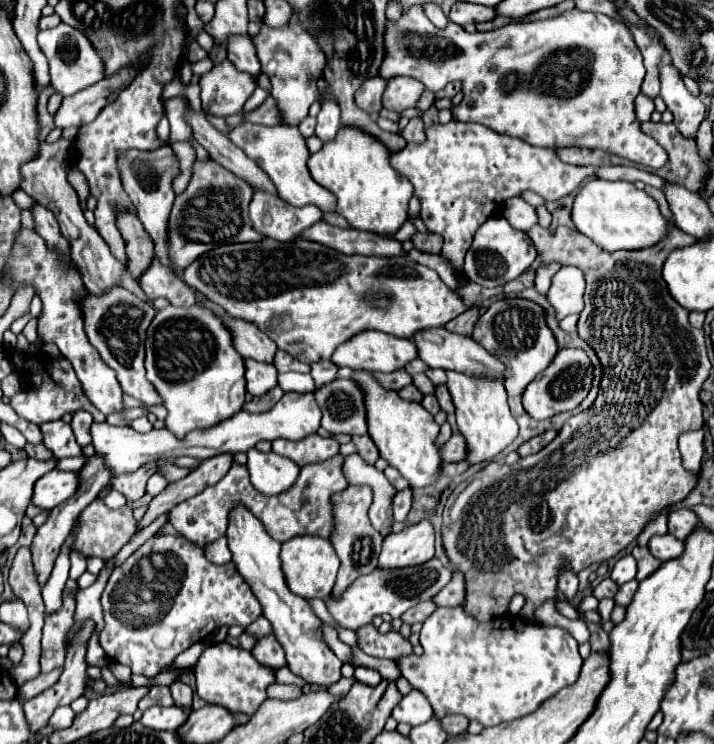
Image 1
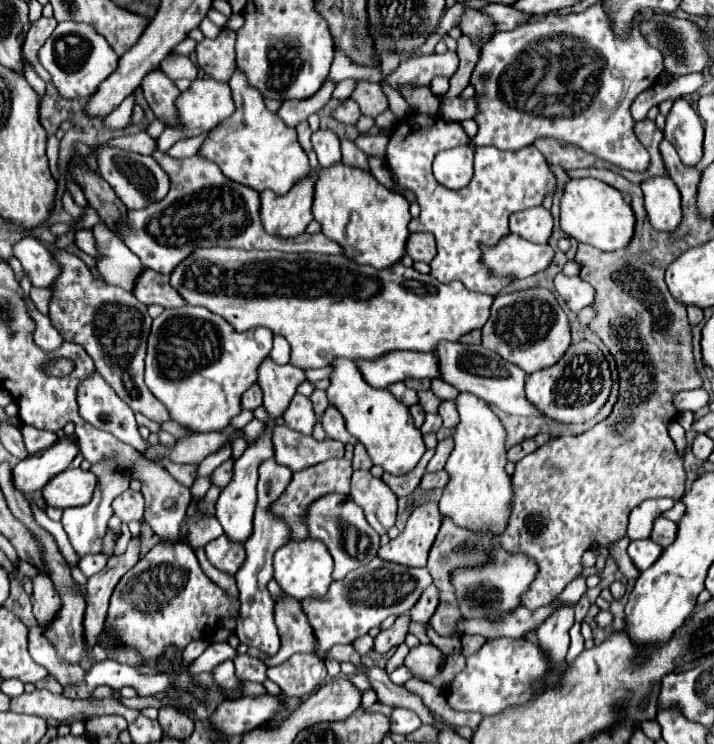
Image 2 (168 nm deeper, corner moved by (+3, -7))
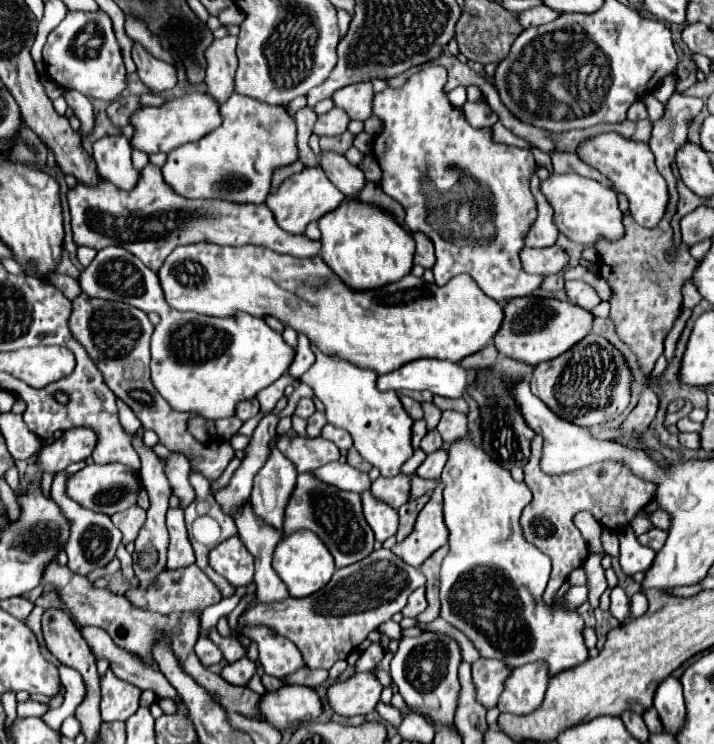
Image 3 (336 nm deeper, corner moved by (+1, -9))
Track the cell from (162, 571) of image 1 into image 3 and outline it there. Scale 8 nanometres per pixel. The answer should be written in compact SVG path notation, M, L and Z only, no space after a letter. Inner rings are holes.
M193 563L185 569L165 569L157 575L155 585L149 587L141 587L141 585L133 585L127 589L125 599L141 609L153 611L153 613L161 613L161 615L169 615L169 613L203 613L203 609L207 609L209 605L215 605L221 601L221 593L219 589L209 581L209 577Z

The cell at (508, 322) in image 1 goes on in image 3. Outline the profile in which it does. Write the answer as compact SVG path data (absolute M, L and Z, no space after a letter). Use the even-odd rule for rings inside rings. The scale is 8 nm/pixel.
M537 295L507 299L503 313L505 313L503 323L493 337L497 351L505 357L511 357L531 367L543 361L551 361L569 351L589 333L593 321L593 315L589 311L569 301L561 301L555 297L537 297Z

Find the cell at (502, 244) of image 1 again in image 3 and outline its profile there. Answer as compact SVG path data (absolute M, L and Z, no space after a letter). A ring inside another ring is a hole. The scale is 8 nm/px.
M557 245L553 247L545 247L545 249L529 249L529 247L523 247L521 249L521 265L527 273L537 273L541 277L545 275L553 275L553 273L559 273L569 257L563 249L559 249Z

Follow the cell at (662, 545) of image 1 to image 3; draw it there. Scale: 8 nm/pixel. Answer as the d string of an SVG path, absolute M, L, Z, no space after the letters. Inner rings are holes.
M621 529L619 533L619 541L621 541L621 569L625 575L633 575L639 571L647 571L655 559L655 551L641 545L631 529Z

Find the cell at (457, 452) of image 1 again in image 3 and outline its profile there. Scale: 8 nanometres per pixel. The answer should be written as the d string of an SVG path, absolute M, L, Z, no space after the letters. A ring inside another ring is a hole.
M437 449L437 451L427 455L423 465L417 469L417 475L423 477L423 479L439 479L441 471L445 467L445 461L447 461L447 451L445 449Z

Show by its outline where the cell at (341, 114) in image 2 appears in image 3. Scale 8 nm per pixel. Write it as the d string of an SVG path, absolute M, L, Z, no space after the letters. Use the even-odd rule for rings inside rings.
M333 107L329 113L319 115L313 133L317 133L317 135L329 135L329 137L341 135L343 131L347 131L349 121L351 121L351 119L349 119L349 115L347 115L343 109Z

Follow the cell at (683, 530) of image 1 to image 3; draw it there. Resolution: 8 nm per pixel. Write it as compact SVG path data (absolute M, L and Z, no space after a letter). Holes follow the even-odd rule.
M653 527L647 533L643 533L641 537L637 537L637 541L643 545L649 545L653 551L659 551L659 549L663 549L663 545L667 541L667 531Z

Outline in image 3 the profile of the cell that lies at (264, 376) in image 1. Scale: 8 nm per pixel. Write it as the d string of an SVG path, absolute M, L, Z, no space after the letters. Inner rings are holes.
M249 399L249 401L241 401L241 405L237 407L237 417L241 421L247 421L251 417L255 417L259 413L259 401L257 399Z

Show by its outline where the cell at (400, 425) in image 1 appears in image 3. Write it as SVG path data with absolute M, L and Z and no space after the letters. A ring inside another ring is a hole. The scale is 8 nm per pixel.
M313 347L317 361L313 367L301 375L301 381L311 385L315 395L323 401L327 411L327 421L335 427L349 431L353 437L353 447L361 453L365 461L381 471L383 477L395 477L401 473L405 461L413 455L411 445L411 425L413 419L405 413L395 391L379 391L375 387L377 373L369 369L359 369L343 359L329 357Z

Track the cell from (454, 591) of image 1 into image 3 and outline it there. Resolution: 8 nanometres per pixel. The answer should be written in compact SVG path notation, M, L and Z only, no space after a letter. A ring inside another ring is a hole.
M425 587L421 589L415 589L411 595L409 595L409 605L401 611L403 617L417 617L425 611L427 607L427 599L425 599Z

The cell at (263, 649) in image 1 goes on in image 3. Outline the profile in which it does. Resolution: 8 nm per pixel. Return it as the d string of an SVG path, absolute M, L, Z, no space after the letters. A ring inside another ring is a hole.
M241 657L239 661L225 665L225 669L221 671L221 677L227 679L231 685L247 685L255 673L257 673L255 663L249 661L247 657Z

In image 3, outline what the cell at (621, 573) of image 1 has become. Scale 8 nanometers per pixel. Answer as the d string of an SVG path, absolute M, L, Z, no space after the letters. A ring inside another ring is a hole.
M615 587L611 591L611 615L617 617L621 623L627 623L629 619L629 597L621 587Z

